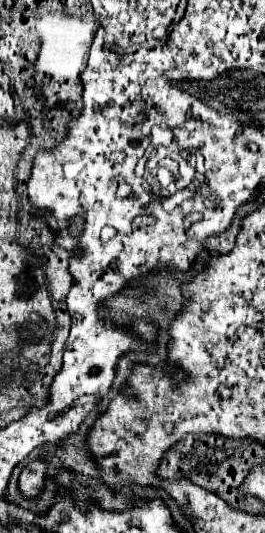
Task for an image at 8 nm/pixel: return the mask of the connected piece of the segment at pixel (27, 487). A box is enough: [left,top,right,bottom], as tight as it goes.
[19,461,45,497]

